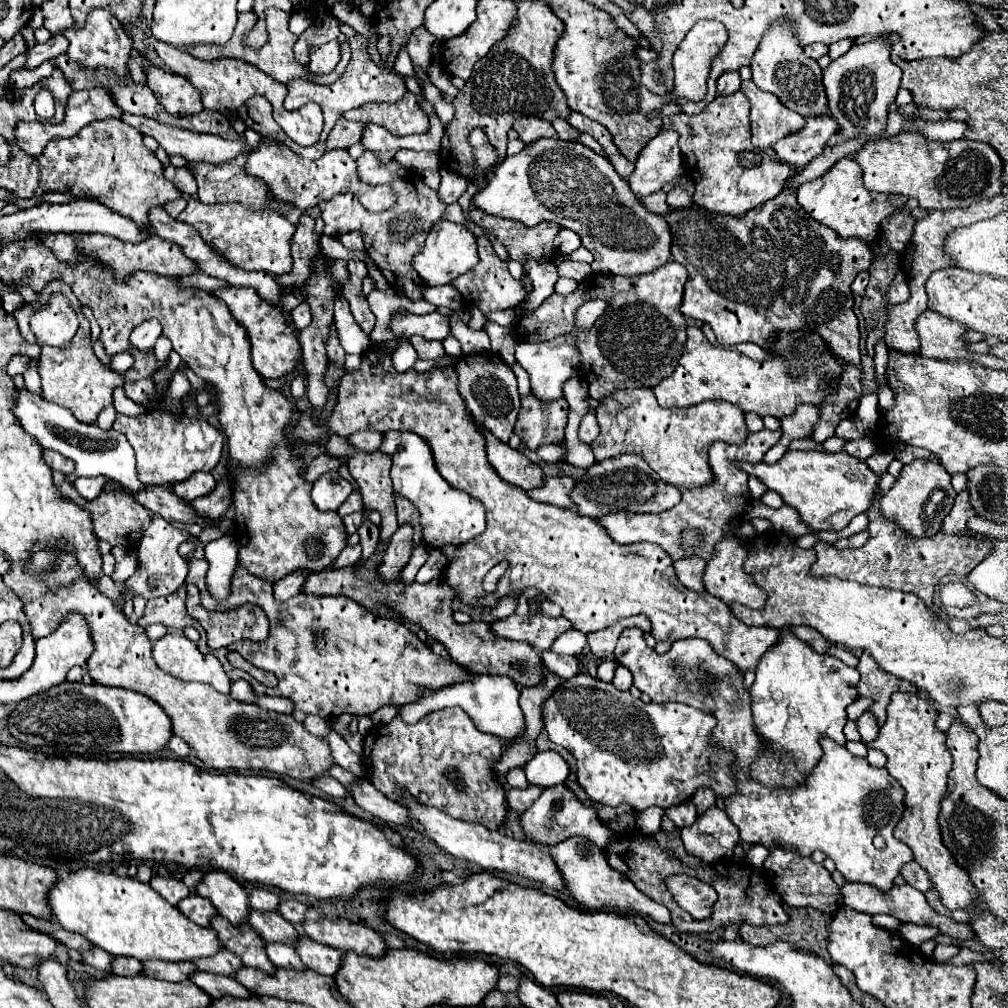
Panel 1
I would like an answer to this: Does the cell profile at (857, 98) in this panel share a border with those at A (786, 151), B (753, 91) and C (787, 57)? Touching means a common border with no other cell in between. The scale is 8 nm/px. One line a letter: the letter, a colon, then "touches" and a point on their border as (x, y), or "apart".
A: touches (835, 120)
B: apart
C: touches (825, 93)

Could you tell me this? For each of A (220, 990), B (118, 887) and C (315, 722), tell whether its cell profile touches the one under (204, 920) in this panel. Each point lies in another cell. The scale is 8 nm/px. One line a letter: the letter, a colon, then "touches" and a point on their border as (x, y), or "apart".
A: apart
B: touches (190, 919)
C: apart

